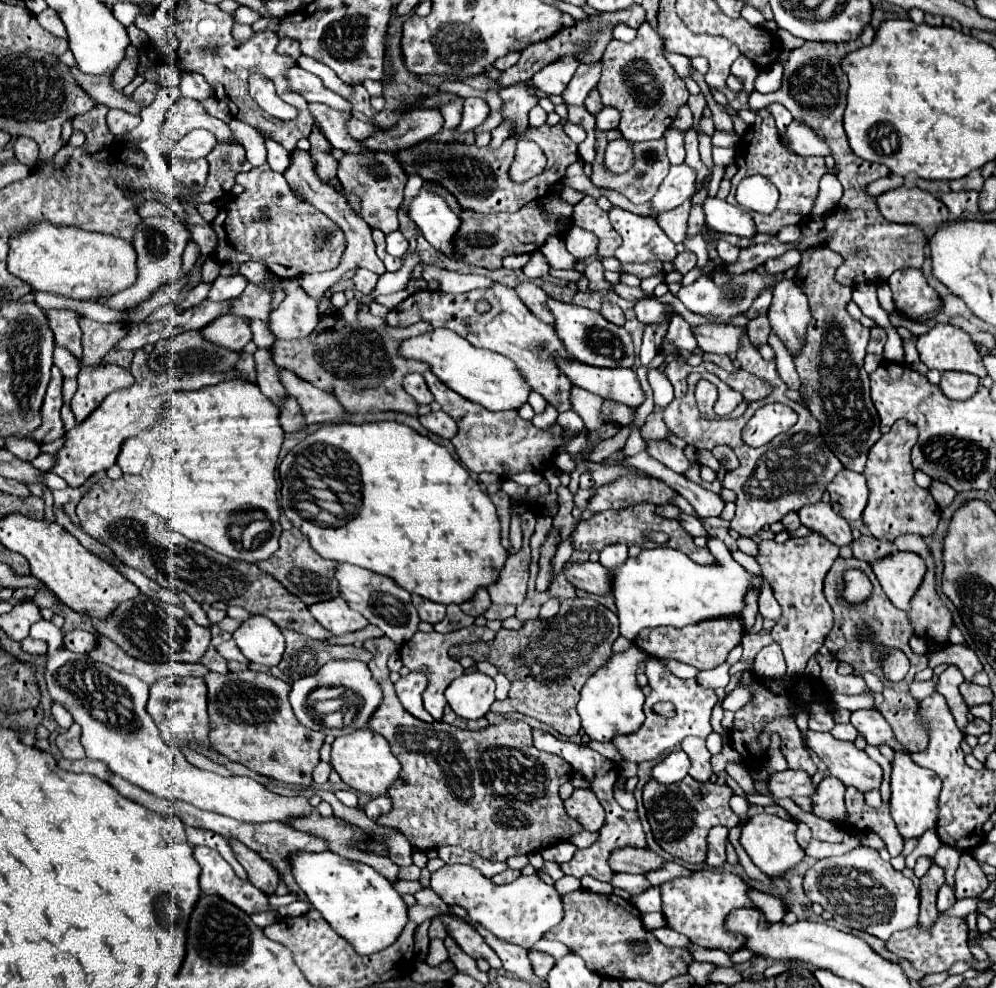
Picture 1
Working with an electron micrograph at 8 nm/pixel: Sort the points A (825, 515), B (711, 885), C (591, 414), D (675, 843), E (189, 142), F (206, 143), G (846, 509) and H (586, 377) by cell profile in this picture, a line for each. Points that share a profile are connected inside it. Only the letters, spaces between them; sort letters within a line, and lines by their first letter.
A
B
C
D
E F
G
H

